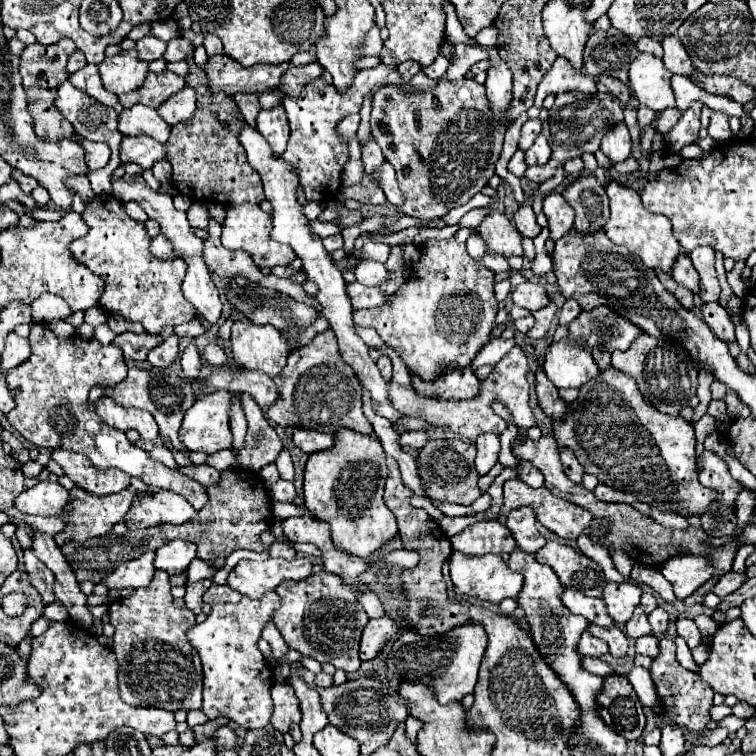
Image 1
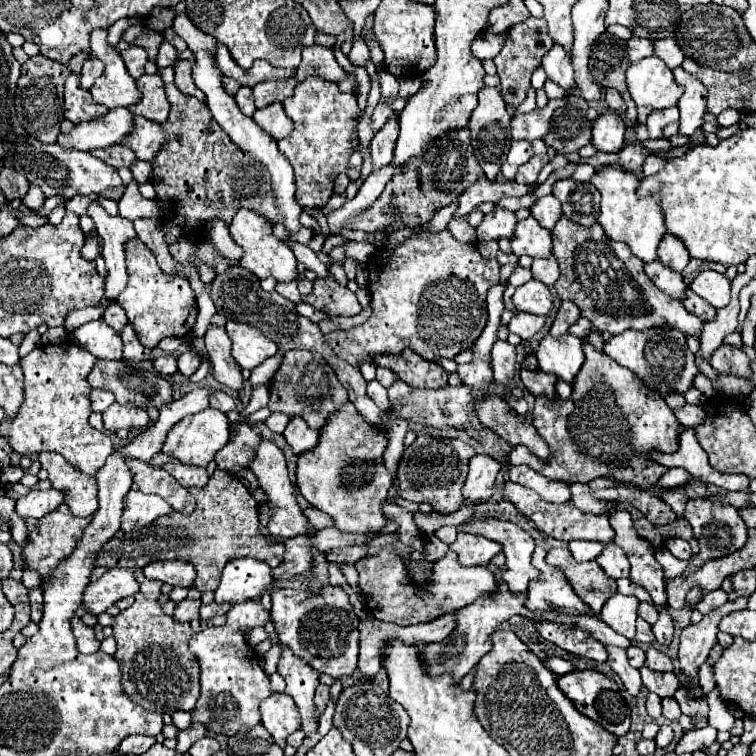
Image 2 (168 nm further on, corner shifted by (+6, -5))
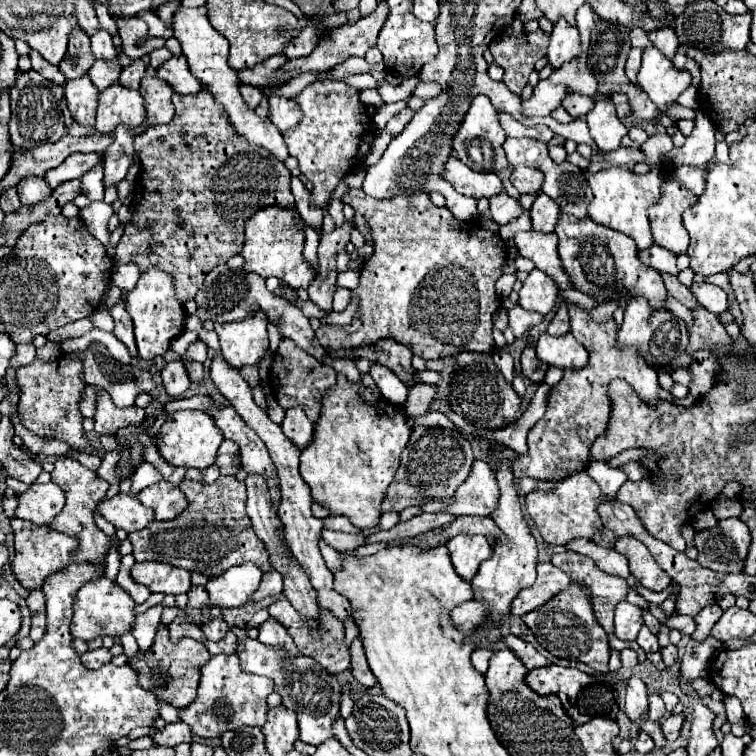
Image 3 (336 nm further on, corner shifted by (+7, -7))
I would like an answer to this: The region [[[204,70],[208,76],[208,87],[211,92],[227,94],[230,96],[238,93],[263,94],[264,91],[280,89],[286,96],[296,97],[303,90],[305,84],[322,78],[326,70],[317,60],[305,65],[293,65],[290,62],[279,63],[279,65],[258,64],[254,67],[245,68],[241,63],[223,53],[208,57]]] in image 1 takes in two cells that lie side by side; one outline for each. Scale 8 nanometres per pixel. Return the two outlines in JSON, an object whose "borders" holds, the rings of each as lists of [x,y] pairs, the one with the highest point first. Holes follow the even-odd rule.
{"borders":[[[[225,53],[208,57],[206,63],[204,70],[211,92],[230,96],[238,93],[263,94],[264,91],[276,90],[282,75],[292,65],[284,62],[279,65],[258,64],[245,68]]],[[[317,60],[305,65],[291,65],[280,79],[276,89],[283,90],[286,96],[296,97],[303,90],[305,84],[322,78],[326,69]]]]}

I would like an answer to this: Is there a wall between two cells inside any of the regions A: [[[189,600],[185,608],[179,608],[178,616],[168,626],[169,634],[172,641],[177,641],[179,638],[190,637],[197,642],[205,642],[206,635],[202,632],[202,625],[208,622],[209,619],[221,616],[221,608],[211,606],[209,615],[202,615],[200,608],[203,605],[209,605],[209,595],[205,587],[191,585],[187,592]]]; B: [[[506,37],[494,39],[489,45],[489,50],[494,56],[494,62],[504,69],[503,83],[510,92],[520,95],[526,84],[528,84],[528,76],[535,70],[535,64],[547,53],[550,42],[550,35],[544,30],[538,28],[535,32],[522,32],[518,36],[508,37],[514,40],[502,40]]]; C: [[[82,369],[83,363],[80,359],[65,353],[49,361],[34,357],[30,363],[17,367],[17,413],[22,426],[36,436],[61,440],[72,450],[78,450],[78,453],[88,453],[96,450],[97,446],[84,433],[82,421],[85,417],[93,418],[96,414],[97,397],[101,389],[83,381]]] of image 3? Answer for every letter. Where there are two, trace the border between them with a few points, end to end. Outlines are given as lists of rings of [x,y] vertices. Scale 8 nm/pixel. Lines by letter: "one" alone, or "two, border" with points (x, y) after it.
A: two, border (185, 606), (190, 619), (201, 626)
B: one
C: two, border (87, 385), (79, 401), (79, 409), (84, 417)

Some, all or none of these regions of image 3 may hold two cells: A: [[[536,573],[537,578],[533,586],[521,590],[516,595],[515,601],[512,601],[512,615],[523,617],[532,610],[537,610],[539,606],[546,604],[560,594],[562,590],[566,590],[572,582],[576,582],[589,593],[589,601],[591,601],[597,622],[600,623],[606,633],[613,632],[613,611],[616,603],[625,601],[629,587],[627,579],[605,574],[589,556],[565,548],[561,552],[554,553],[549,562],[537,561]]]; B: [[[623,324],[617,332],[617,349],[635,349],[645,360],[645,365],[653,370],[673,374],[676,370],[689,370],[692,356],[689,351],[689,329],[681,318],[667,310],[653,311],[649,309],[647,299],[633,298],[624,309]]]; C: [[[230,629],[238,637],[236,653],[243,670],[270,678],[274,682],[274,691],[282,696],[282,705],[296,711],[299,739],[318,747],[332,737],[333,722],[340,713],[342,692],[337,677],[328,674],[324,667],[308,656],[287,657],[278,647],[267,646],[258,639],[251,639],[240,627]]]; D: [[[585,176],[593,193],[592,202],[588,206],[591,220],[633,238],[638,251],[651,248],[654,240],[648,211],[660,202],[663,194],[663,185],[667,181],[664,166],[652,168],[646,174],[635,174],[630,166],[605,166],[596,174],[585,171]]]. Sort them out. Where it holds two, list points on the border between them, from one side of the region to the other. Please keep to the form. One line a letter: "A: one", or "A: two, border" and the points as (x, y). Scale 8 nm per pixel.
A: two, border (551, 561), (561, 569), (572, 581)
B: one
C: one
D: one

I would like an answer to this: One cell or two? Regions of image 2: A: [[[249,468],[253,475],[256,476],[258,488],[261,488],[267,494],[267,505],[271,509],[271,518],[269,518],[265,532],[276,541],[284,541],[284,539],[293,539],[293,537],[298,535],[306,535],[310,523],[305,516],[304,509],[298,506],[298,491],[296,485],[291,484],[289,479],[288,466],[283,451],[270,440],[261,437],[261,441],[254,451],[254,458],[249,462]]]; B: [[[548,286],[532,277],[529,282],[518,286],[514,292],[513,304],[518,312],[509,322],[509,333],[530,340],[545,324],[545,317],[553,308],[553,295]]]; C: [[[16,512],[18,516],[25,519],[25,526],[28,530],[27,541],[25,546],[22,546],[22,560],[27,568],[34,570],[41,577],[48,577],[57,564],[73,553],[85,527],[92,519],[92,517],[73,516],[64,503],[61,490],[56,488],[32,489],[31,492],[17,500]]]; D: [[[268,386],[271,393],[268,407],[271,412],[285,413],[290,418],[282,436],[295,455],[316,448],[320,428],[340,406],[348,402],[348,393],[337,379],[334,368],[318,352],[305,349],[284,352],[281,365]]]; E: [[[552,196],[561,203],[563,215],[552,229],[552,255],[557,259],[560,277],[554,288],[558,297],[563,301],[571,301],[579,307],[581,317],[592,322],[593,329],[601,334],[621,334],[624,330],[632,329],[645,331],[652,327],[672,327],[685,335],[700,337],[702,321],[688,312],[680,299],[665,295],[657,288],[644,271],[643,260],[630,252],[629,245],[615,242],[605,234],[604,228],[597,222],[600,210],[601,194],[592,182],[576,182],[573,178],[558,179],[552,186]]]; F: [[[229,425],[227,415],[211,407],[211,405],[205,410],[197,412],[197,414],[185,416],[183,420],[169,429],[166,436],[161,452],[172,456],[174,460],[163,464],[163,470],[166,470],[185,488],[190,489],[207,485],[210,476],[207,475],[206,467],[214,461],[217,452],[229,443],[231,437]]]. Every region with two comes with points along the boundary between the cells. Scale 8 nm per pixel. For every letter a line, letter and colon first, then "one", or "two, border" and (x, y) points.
A: one
B: two, border (518, 311), (532, 313), (545, 316)
C: two, border (64, 503), (61, 503), (38, 519), (25, 519)
D: two, border (290, 418), (293, 415), (299, 415), (310, 427), (319, 430)
E: two, border (563, 215), (582, 225), (588, 226), (596, 222)
F: two, border (173, 460), (178, 460), (182, 464), (198, 465), (205, 468)

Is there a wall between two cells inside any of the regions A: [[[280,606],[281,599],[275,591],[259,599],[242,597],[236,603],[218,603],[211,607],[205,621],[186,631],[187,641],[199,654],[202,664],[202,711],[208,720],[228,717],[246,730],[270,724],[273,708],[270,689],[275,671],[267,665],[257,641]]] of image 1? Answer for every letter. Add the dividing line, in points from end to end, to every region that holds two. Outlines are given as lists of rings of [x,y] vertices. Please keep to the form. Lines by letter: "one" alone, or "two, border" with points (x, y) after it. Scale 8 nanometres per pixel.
A: one

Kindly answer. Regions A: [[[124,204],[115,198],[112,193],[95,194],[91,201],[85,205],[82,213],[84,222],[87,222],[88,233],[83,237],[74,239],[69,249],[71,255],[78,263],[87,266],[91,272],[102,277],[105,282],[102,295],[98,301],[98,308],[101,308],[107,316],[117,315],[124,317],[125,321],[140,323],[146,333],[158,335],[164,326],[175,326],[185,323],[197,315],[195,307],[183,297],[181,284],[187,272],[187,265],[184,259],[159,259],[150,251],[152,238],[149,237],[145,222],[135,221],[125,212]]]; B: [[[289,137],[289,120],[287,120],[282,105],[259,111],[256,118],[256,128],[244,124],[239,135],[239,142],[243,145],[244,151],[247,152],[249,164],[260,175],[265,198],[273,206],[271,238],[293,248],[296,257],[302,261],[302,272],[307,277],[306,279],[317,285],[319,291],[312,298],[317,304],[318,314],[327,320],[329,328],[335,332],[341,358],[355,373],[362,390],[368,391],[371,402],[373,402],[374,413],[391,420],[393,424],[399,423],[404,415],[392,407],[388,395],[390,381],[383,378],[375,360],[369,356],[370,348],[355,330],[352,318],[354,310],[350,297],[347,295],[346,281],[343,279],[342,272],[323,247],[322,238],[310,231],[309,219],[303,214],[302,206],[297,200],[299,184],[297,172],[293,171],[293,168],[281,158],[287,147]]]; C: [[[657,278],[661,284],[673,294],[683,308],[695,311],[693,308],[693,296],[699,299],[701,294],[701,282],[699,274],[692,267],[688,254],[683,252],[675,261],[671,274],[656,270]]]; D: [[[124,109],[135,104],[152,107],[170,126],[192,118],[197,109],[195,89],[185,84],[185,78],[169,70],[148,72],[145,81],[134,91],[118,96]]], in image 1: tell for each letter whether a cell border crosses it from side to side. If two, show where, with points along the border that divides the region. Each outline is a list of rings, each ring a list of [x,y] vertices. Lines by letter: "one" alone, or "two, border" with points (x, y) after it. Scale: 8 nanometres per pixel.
A: one
B: two, border (256, 127), (256, 130), (269, 145), (270, 151), (275, 156), (280, 157)
C: two, border (671, 274), (677, 282), (694, 295)
D: two, border (186, 84), (171, 95), (156, 109)

